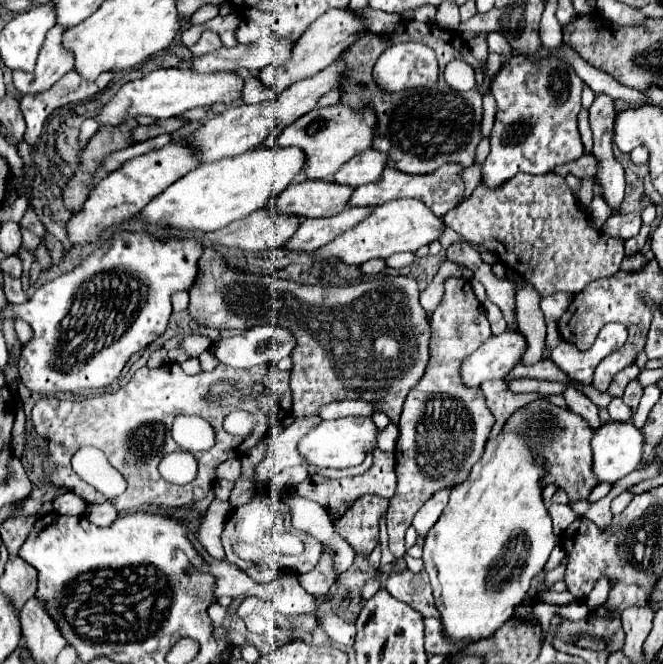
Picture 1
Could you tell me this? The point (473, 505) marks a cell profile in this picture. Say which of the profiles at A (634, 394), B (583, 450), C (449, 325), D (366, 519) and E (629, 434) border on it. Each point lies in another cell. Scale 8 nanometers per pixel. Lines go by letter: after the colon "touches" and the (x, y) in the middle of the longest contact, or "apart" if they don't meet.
A: apart
B: touches (530, 453)
C: touches (473, 466)
D: apart
E: apart

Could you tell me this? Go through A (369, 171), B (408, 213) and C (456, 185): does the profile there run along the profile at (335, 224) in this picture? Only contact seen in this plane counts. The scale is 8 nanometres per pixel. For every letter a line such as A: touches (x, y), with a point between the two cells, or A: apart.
A: apart
B: touches (347, 230)
C: touches (362, 205)

